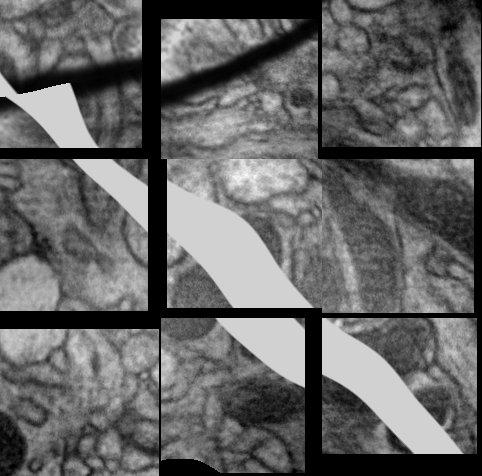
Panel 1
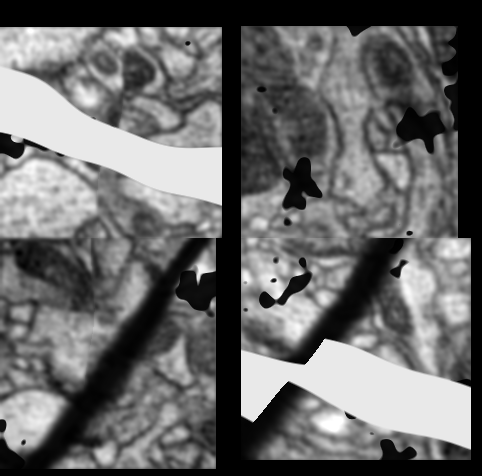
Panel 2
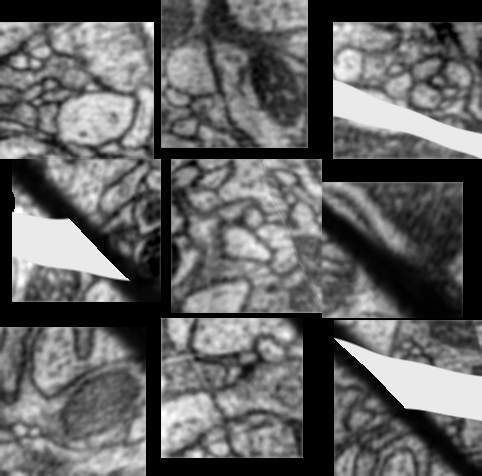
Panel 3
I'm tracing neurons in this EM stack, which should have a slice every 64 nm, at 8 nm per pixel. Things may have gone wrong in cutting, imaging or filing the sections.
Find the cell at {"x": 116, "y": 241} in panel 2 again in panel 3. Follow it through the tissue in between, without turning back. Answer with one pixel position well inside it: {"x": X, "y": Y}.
{"x": 8, "y": 361}

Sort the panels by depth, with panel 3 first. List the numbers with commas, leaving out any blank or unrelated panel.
3, 1, 2

